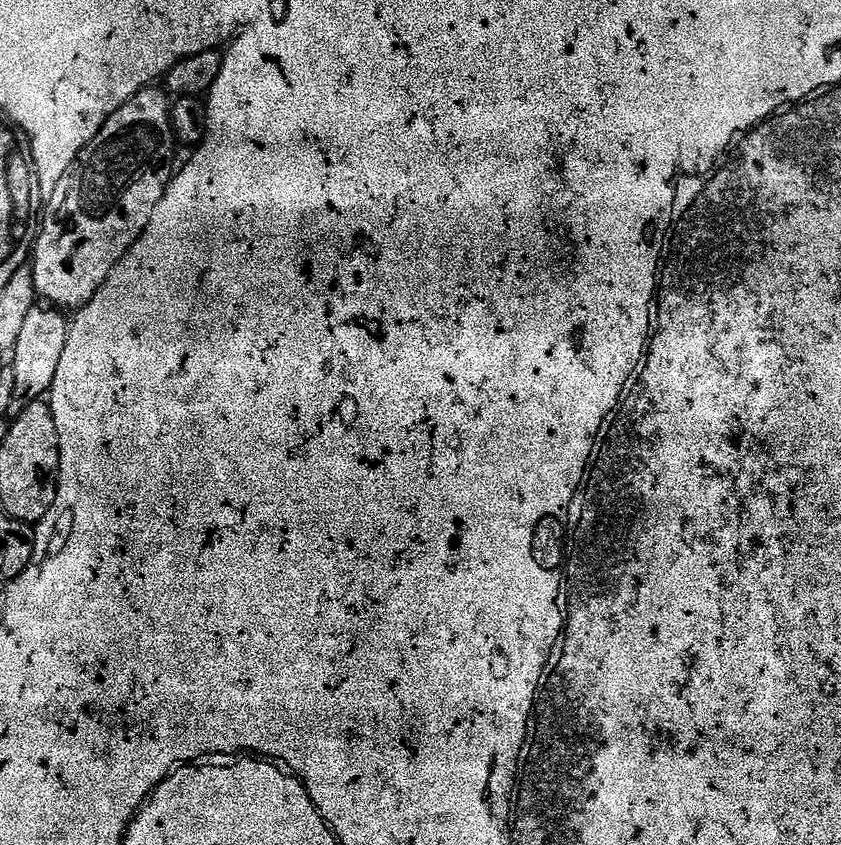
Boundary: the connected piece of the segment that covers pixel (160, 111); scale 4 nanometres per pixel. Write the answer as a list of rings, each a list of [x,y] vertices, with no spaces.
[[[149,86],[143,88],[141,92],[134,94],[134,98],[130,98],[125,102],[121,108],[114,110],[114,114],[110,114],[110,118],[102,126],[102,130],[98,130],[96,137],[80,151],[78,158],[72,163],[72,168],[69,170],[68,175],[56,187],[54,194],[43,209],[42,223],[37,231],[34,251],[30,257],[30,267],[37,297],[41,301],[49,300],[47,303],[55,306],[57,309],[67,310],[66,308],[72,308],[71,310],[79,310],[92,301],[96,291],[108,281],[108,275],[114,271],[118,261],[132,249],[132,243],[138,239],[142,234],[142,230],[150,222],[158,202],[162,202],[162,194],[168,189],[168,183],[172,181],[174,175],[172,159],[176,156],[176,148],[178,149],[176,135],[172,133],[172,104],[170,103],[169,93],[163,87],[160,87],[161,89],[156,87]]]

